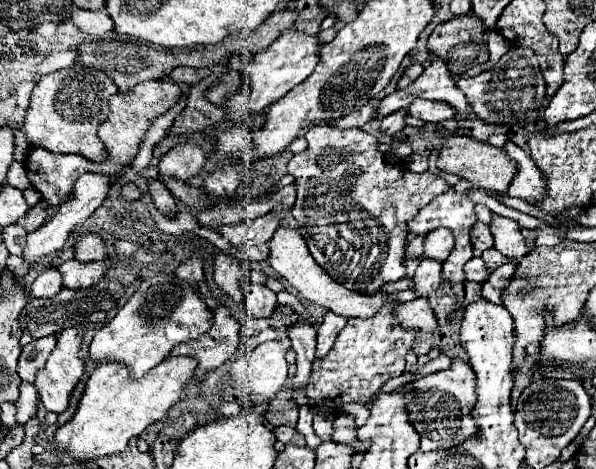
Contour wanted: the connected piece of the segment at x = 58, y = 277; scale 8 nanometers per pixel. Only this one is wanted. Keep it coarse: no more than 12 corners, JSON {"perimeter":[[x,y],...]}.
{"perimeter":[[50,266],[32,282],[34,298],[52,298],[62,288],[62,274]]}

